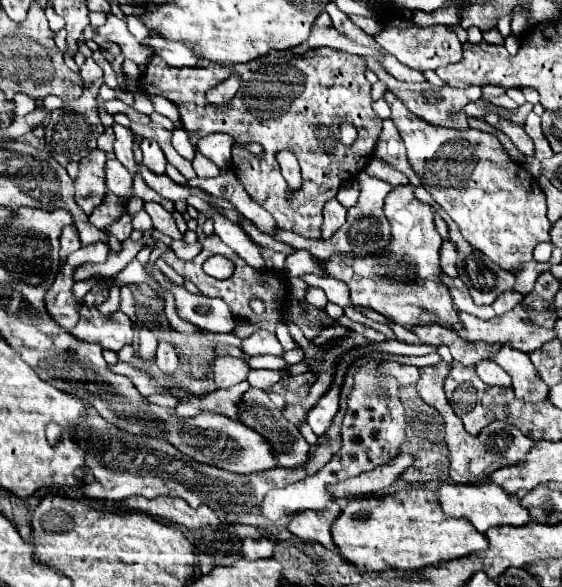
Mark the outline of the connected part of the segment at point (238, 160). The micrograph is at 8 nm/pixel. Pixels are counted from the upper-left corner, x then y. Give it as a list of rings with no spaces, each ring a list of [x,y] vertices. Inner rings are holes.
[[[317,48],[301,58],[297,56],[297,68],[285,68],[287,72],[265,72],[261,62],[261,80],[255,80],[253,72],[251,80],[247,80],[249,74],[243,74],[243,90],[239,90],[233,100],[215,106],[205,94],[225,80],[225,68],[215,64],[207,68],[173,68],[165,66],[165,62],[155,56],[139,78],[139,88],[149,96],[163,96],[173,102],[179,108],[183,130],[189,136],[195,134],[201,138],[209,132],[225,132],[233,136],[237,144],[259,142],[265,148],[263,158],[255,158],[245,148],[233,150],[231,168],[235,176],[245,186],[247,194],[277,218],[283,230],[319,240],[325,202],[335,198],[343,182],[355,180],[365,168],[373,156],[383,120],[371,108],[371,84],[365,80],[363,58],[331,48]],[[335,122],[351,122],[357,128],[359,138],[353,146],[343,146],[337,140],[339,126]],[[325,142],[329,142],[329,146]],[[321,144],[325,146],[321,148]],[[281,150],[291,150],[297,156],[303,174],[303,188],[295,192],[291,200],[285,198],[287,184],[275,158]]]

